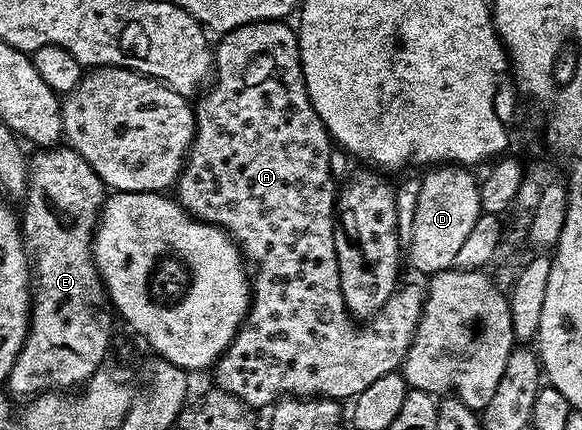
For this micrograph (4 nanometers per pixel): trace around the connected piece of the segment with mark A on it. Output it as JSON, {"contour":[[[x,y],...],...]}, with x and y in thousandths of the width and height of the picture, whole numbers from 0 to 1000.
{"contour":[[[490,47],[426,51],[423,60],[412,60],[378,81],[375,98],[380,100],[371,100],[366,130],[369,170],[364,174],[363,198],[337,230],[337,235],[340,233],[335,237],[338,295],[332,309],[332,333],[325,340],[325,356],[318,363],[318,384],[313,386],[311,405],[301,426],[304,472],[345,516],[361,516],[364,526],[378,526],[405,563],[426,635],[431,640],[431,700],[423,744],[400,784],[400,798],[388,809],[373,849],[363,860],[363,872],[366,870],[368,884],[373,886],[368,888],[371,905],[390,909],[397,921],[418,930],[430,949],[467,947],[485,921],[605,930],[613,923],[617,912],[624,912],[624,902],[644,893],[644,884],[651,884],[651,874],[684,867],[708,805],[708,791],[715,779],[715,758],[729,723],[732,688],[732,677],[723,665],[720,670],[691,663],[668,691],[665,707],[658,707],[655,723],[625,753],[608,747],[600,721],[593,714],[589,679],[582,660],[582,614],[576,586],[579,537],[576,533],[576,437],[572,447],[576,421],[569,405],[565,360],[569,323],[555,279],[548,279],[531,230],[517,156],[517,114],[510,100],[510,74],[502,58],[497,63],[497,56]]]}

